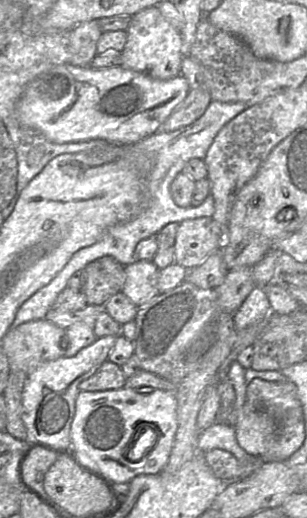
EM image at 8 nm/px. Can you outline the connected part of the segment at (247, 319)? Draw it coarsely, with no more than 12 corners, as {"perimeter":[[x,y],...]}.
{"perimeter":[[256,286],[233,315],[236,330],[268,318],[271,306]]}

